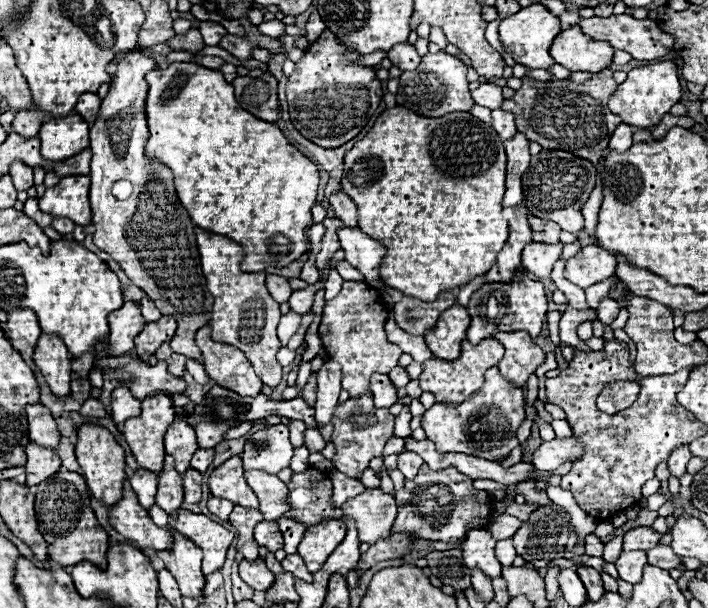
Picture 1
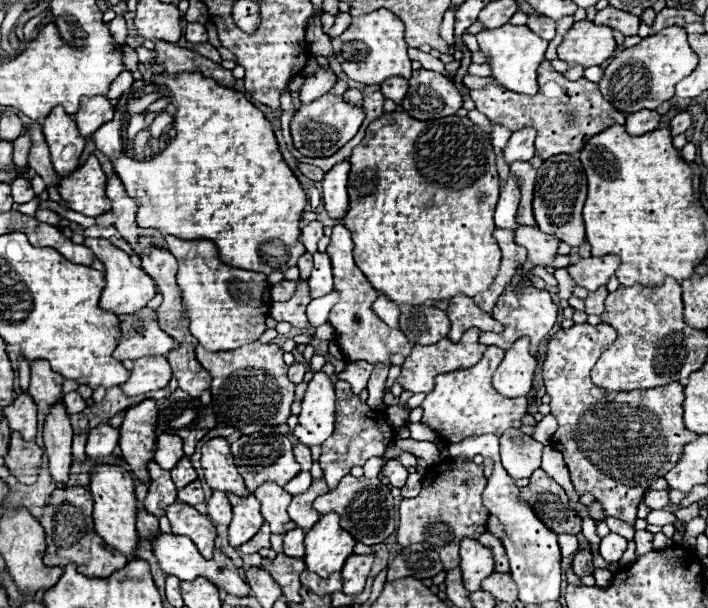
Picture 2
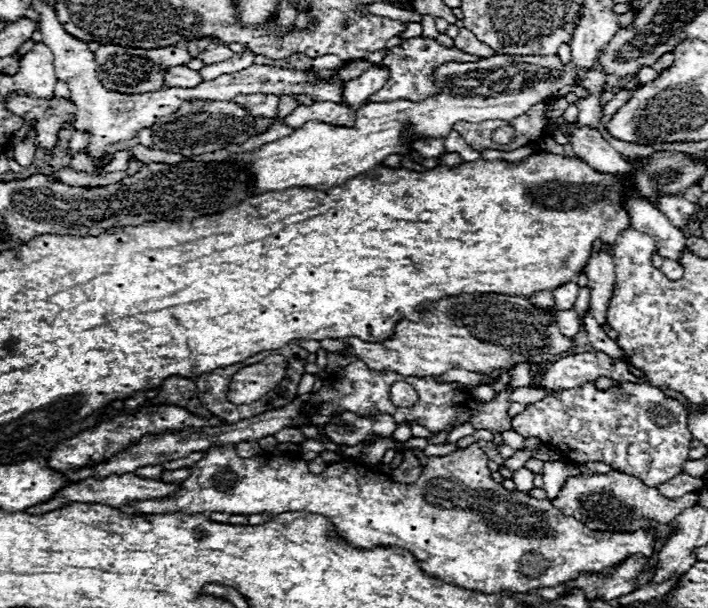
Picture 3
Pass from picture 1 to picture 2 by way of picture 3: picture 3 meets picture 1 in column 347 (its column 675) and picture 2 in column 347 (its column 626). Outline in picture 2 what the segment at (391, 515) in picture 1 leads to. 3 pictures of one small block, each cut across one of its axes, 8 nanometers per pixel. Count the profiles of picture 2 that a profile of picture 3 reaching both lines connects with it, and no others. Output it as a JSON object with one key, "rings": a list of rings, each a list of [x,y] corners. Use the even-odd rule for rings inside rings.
{"rings":[[[346,476],[342,478],[342,482],[330,490],[328,494],[324,494],[322,498],[318,498],[314,502],[314,508],[320,514],[328,514],[328,512],[338,512],[340,514],[340,526],[344,530],[348,530],[358,542],[364,542],[366,546],[372,544],[380,544],[384,542],[396,528],[396,512],[394,512],[394,496],[390,494],[390,488],[384,486],[378,478],[354,478],[354,476]]]}

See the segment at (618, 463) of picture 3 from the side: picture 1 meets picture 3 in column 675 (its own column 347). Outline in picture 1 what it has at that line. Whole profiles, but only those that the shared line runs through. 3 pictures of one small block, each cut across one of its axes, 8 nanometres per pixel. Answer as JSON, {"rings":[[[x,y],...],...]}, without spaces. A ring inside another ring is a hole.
{"rings":[[[370,394],[348,398],[346,402],[338,404],[332,424],[334,424],[332,464],[338,472],[344,472],[348,478],[358,478],[368,468],[368,462],[372,458],[382,456],[384,444],[388,438],[392,438],[392,432],[394,432],[394,416],[388,410],[376,410]]]}

